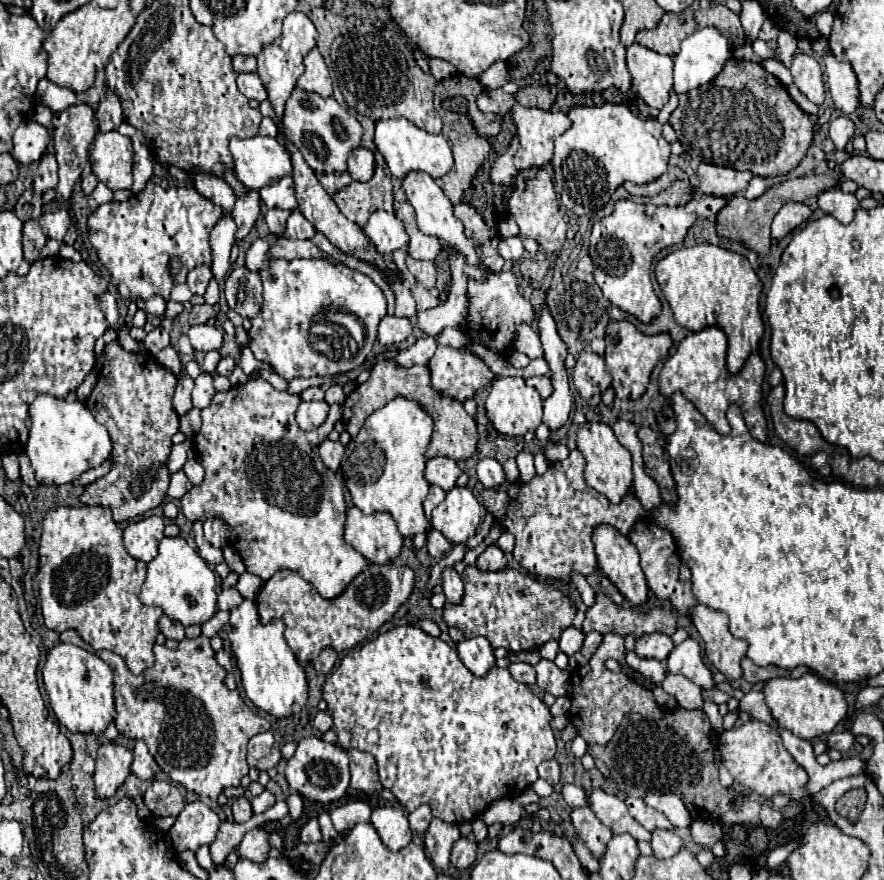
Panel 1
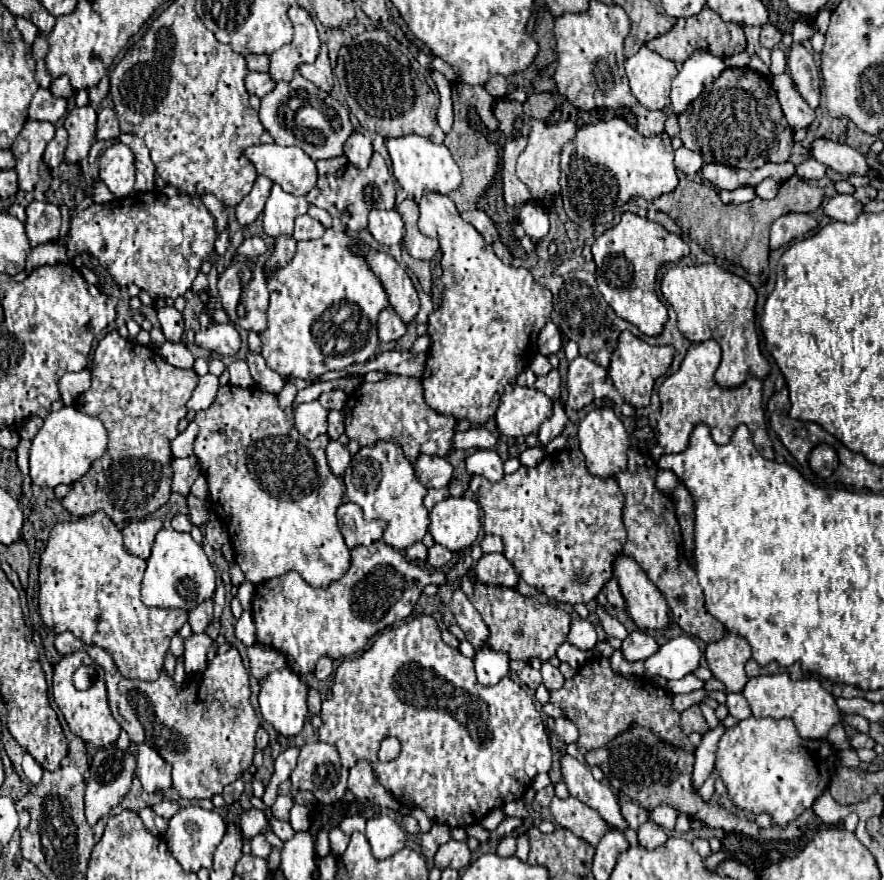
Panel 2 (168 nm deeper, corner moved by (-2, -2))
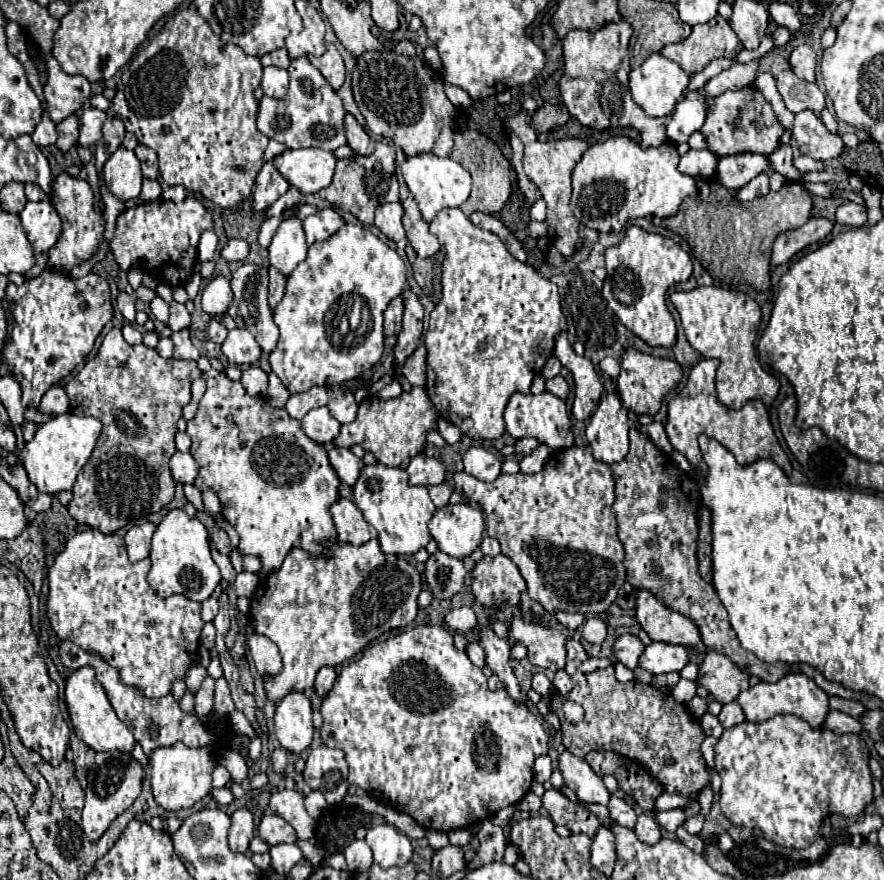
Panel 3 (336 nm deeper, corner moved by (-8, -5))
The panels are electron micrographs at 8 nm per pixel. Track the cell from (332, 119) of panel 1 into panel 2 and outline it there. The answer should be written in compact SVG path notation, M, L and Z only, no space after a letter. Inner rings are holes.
M295 70L295 76L289 82L277 82L275 90L261 98L259 120L279 146L299 146L313 160L341 156L343 144L353 132L349 110L325 90L319 90L313 82L303 78L299 70Z

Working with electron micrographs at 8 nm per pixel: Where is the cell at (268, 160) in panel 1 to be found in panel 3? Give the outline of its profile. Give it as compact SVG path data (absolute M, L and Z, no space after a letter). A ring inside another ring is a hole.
M287 149L273 159L275 169L303 195L319 193L331 185L335 171L335 155L323 149Z

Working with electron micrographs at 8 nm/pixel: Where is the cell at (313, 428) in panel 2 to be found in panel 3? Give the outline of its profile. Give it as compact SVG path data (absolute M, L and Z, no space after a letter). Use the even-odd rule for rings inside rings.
M317 407L311 409L303 419L301 419L303 431L309 439L317 441L317 443L327 443L333 441L339 433L341 423L329 413L327 407Z

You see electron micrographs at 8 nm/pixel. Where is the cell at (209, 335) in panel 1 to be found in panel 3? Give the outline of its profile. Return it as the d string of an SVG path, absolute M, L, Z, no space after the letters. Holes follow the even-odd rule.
M231 329L225 343L221 345L223 355L237 365L251 365L259 359L261 347L247 329Z

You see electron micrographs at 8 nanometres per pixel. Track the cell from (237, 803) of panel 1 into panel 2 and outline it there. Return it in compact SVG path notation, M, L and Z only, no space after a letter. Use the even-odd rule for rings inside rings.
M251 808L247 812L243 812L241 816L241 830L243 834L251 840L253 836L257 834L265 834L269 830L269 818L265 816L263 810L257 810L257 808Z

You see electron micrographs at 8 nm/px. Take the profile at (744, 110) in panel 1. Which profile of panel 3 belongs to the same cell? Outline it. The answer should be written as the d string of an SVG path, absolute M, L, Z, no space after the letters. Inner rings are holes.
M747 85L735 91L725 91L717 97L707 99L707 119L701 127L701 133L705 135L707 149L717 157L739 155L739 153L771 155L779 147L783 131L785 127L779 123L769 101L761 95L761 91L755 85Z

